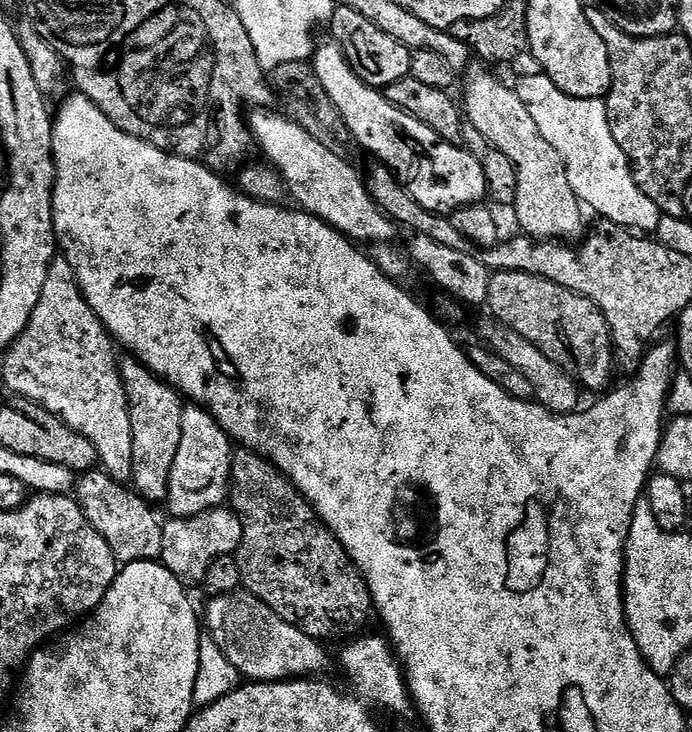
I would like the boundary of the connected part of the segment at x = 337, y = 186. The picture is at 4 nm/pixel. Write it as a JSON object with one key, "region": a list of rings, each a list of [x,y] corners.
{"region":[[[256,110],[250,116],[250,127],[258,148],[264,151],[263,159],[269,165],[276,169],[283,176],[284,183],[287,184],[287,191],[297,200],[295,203],[299,205],[305,212],[309,212],[311,216],[316,216],[319,220],[324,220],[332,228],[337,228],[342,235],[347,236],[353,242],[361,242],[360,240],[369,240],[369,245],[380,244],[384,241],[395,241],[397,238],[396,231],[398,225],[395,220],[387,215],[376,203],[372,193],[369,192],[369,185],[366,183],[365,177],[356,173],[356,168],[352,164],[347,164],[345,157],[332,150],[328,150],[322,142],[312,137],[303,127],[296,123],[287,115],[279,116],[276,112],[268,112],[272,110]]]}

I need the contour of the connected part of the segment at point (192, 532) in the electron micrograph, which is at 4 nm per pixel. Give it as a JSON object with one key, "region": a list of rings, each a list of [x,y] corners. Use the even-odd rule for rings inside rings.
{"region":[[[228,506],[211,508],[197,516],[169,519],[164,524],[159,563],[165,564],[170,574],[178,577],[181,584],[200,586],[206,578],[206,570],[210,570],[210,566],[218,562],[218,558],[236,553],[241,542],[242,522],[238,514]]]}

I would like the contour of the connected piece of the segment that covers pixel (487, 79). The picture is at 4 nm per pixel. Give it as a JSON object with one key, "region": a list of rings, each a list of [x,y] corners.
{"region":[[[473,67],[468,73],[466,94],[462,106],[466,120],[474,125],[488,142],[506,154],[517,170],[517,196],[515,208],[520,231],[533,240],[576,242],[585,235],[585,209],[567,177],[567,167],[553,146],[542,138],[537,123],[516,90],[506,86],[498,77]]]}

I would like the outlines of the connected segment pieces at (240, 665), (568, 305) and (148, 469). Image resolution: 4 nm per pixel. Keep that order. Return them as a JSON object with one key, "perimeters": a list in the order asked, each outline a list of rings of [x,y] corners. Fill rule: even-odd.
{"perimeters":[[[[232,592],[211,597],[207,602],[205,627],[241,677],[257,683],[279,683],[286,679],[314,678],[327,670],[330,664],[327,647],[286,622],[251,592]]],[[[493,271],[491,275],[486,308],[497,316],[495,319],[503,327],[517,331],[532,342],[578,385],[593,388],[600,394],[613,383],[612,335],[597,304],[582,294],[566,290],[566,286],[558,286],[529,272]]],[[[136,357],[121,359],[120,377],[128,390],[131,410],[131,432],[134,438],[134,466],[132,484],[148,503],[158,506],[168,498],[169,476],[184,439],[185,403],[176,389],[145,367]],[[160,503],[160,504],[159,504]]]]}

